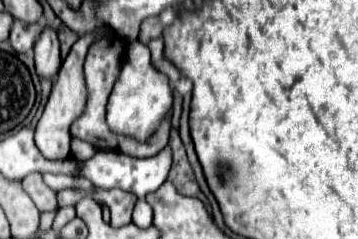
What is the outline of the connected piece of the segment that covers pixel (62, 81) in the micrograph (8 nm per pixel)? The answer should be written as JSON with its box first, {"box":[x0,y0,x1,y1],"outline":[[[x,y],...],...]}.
{"box":[35,35,95,159],"outline":[[[83,35],[75,41],[67,59],[61,65],[61,71],[53,83],[53,91],[49,95],[45,111],[37,123],[35,145],[47,159],[67,159],[67,155],[69,155],[69,145],[71,145],[69,127],[75,119],[79,119],[79,115],[85,111],[85,103],[87,103],[87,85],[85,85],[85,77],[83,77],[83,61],[85,61],[87,49],[89,49],[93,39],[95,39],[95,35]]]}

